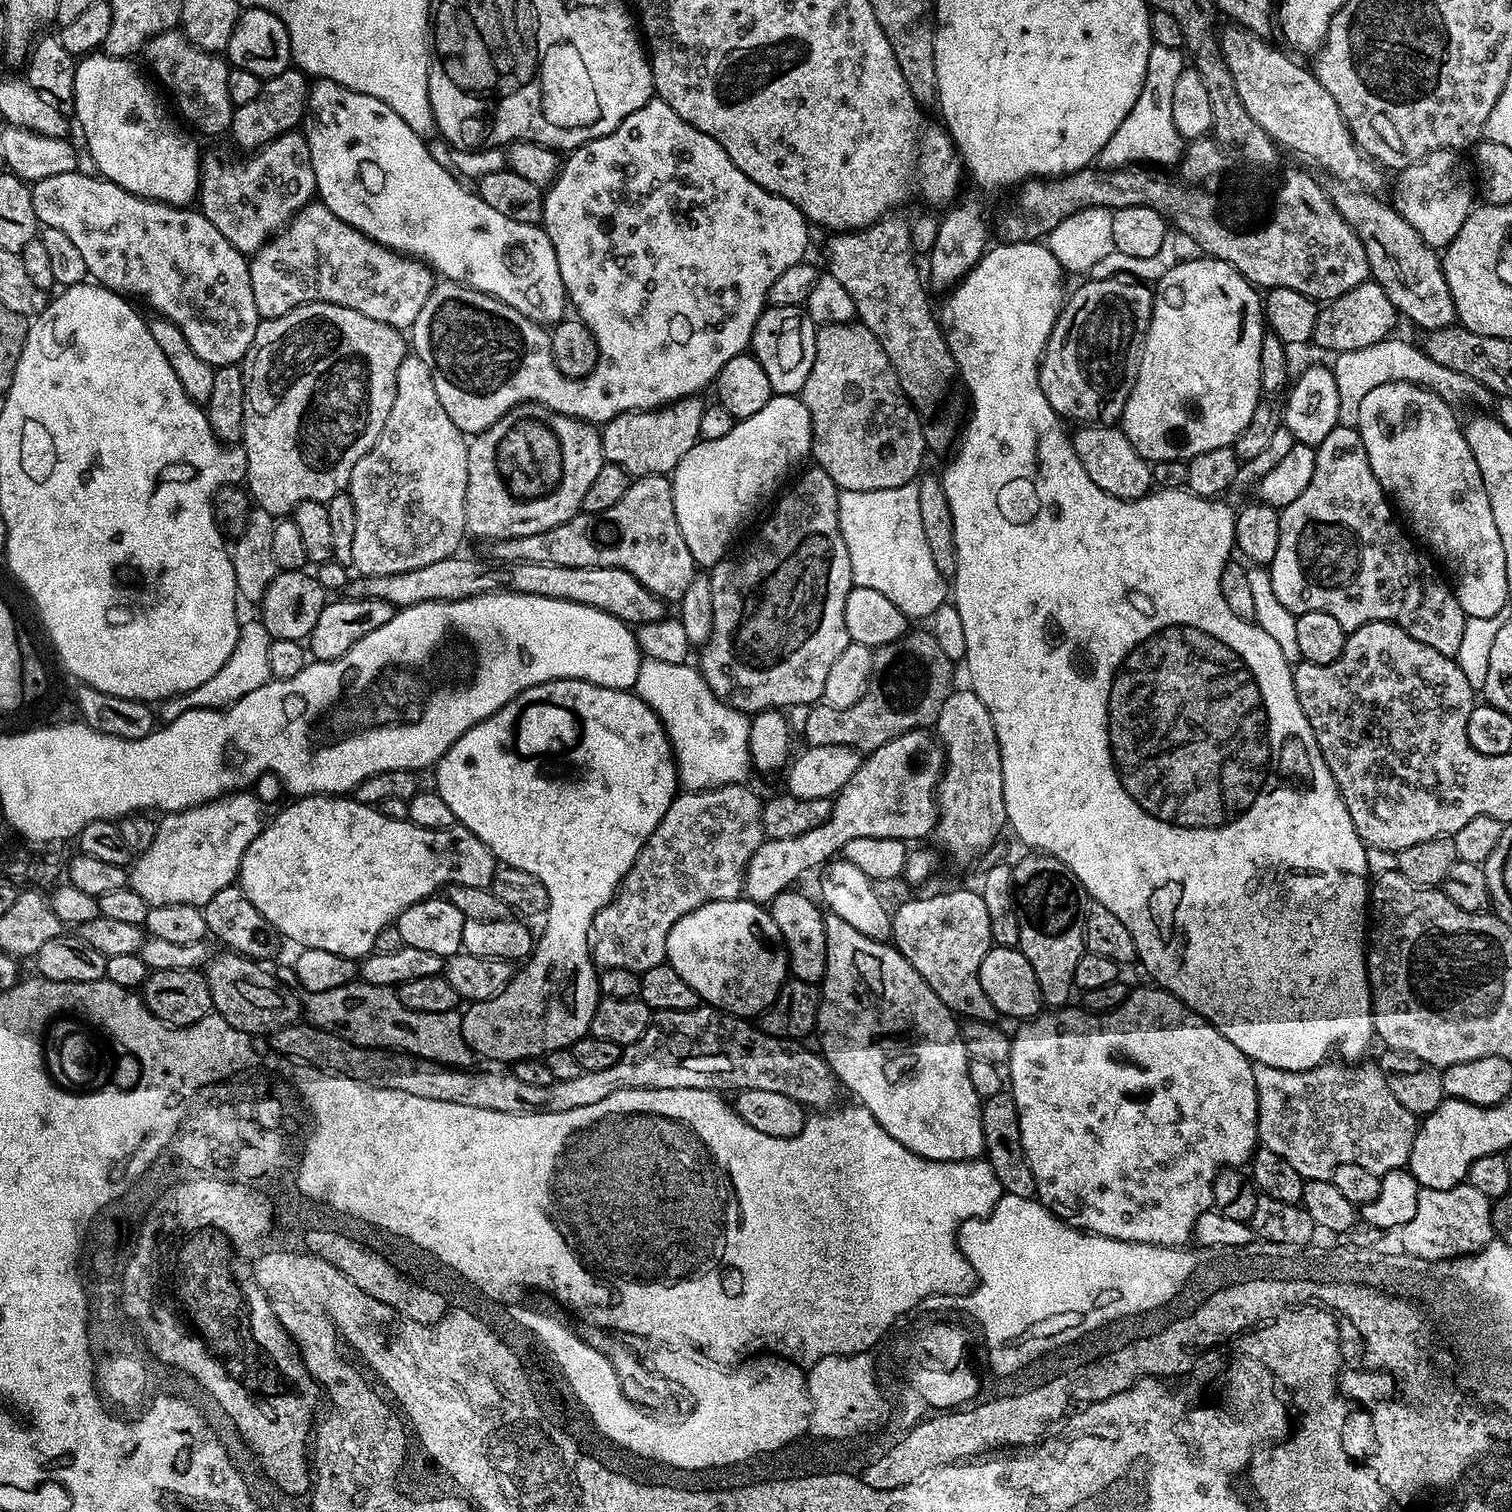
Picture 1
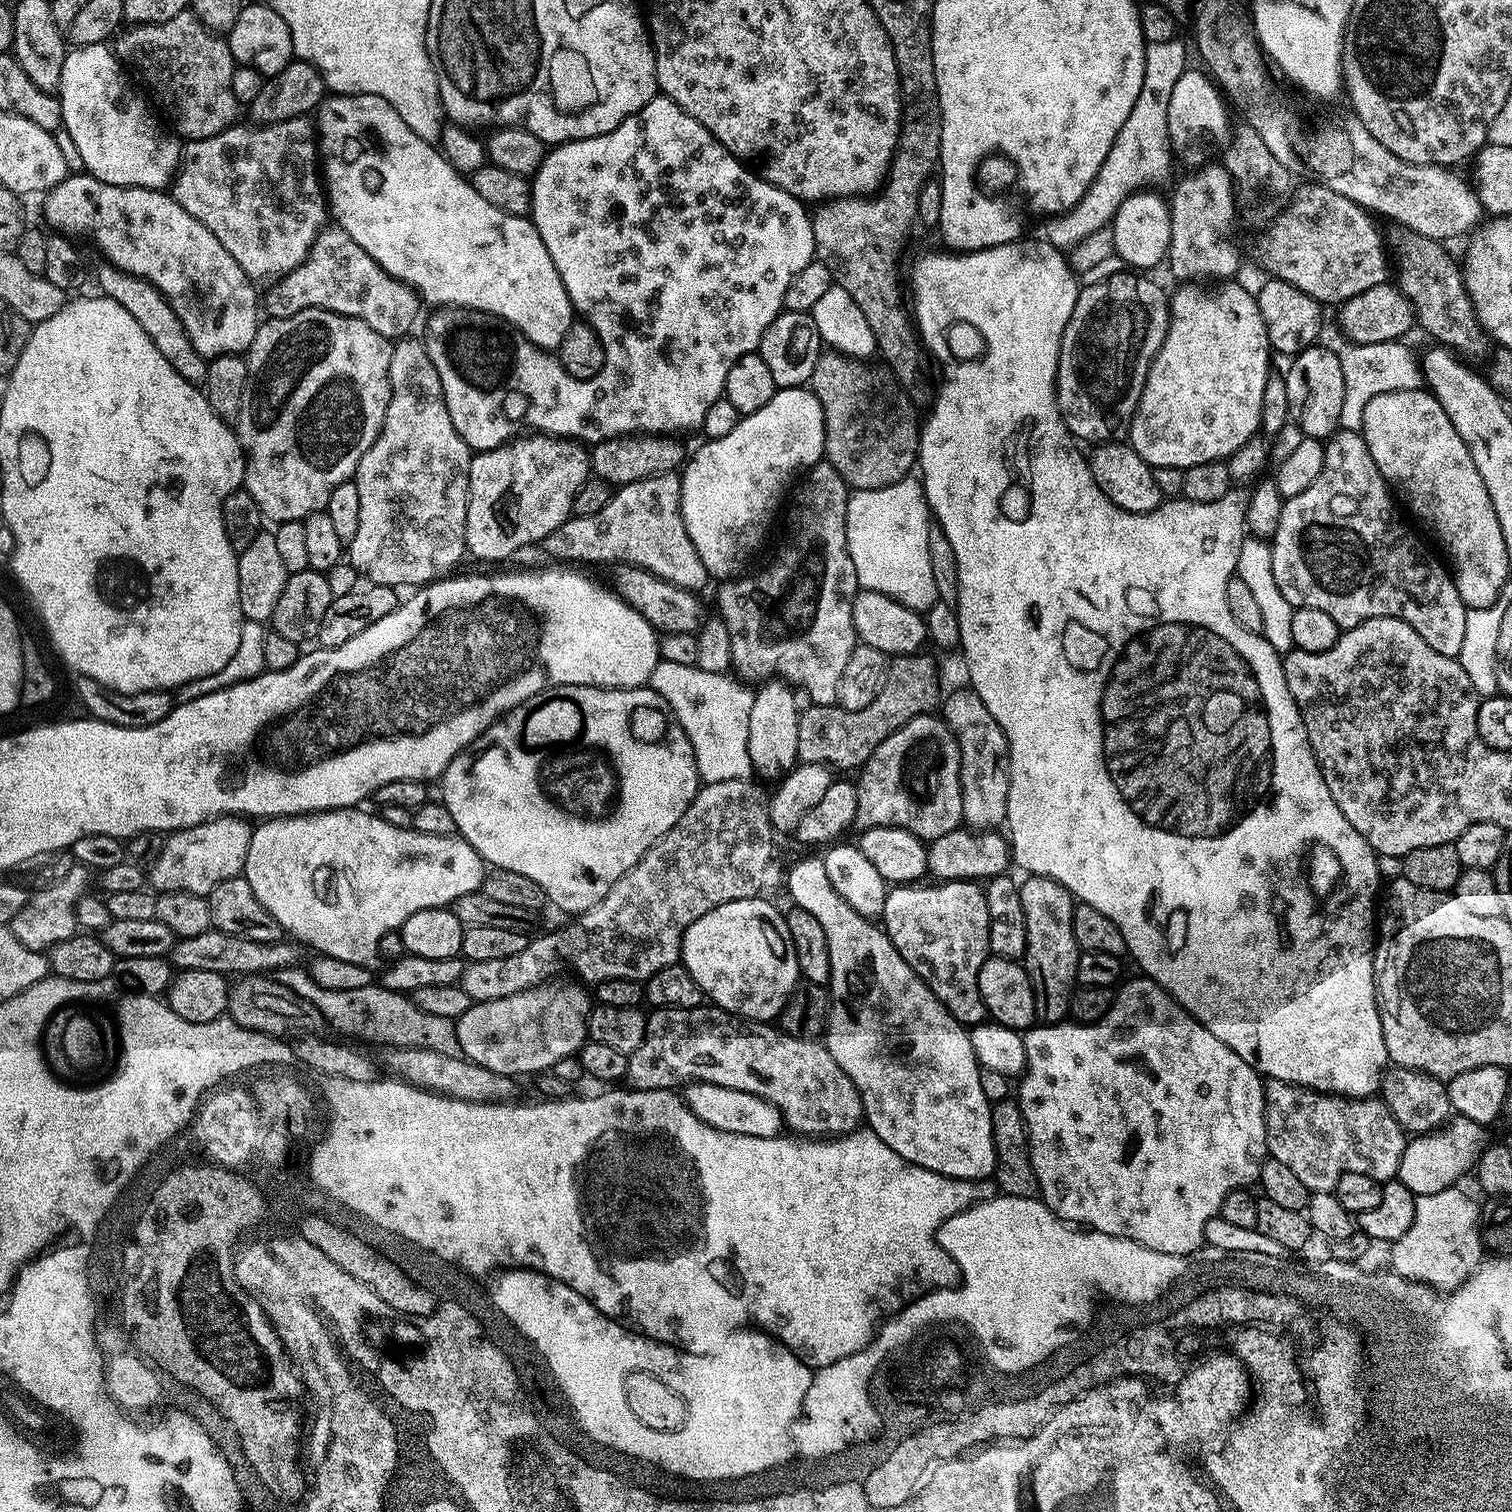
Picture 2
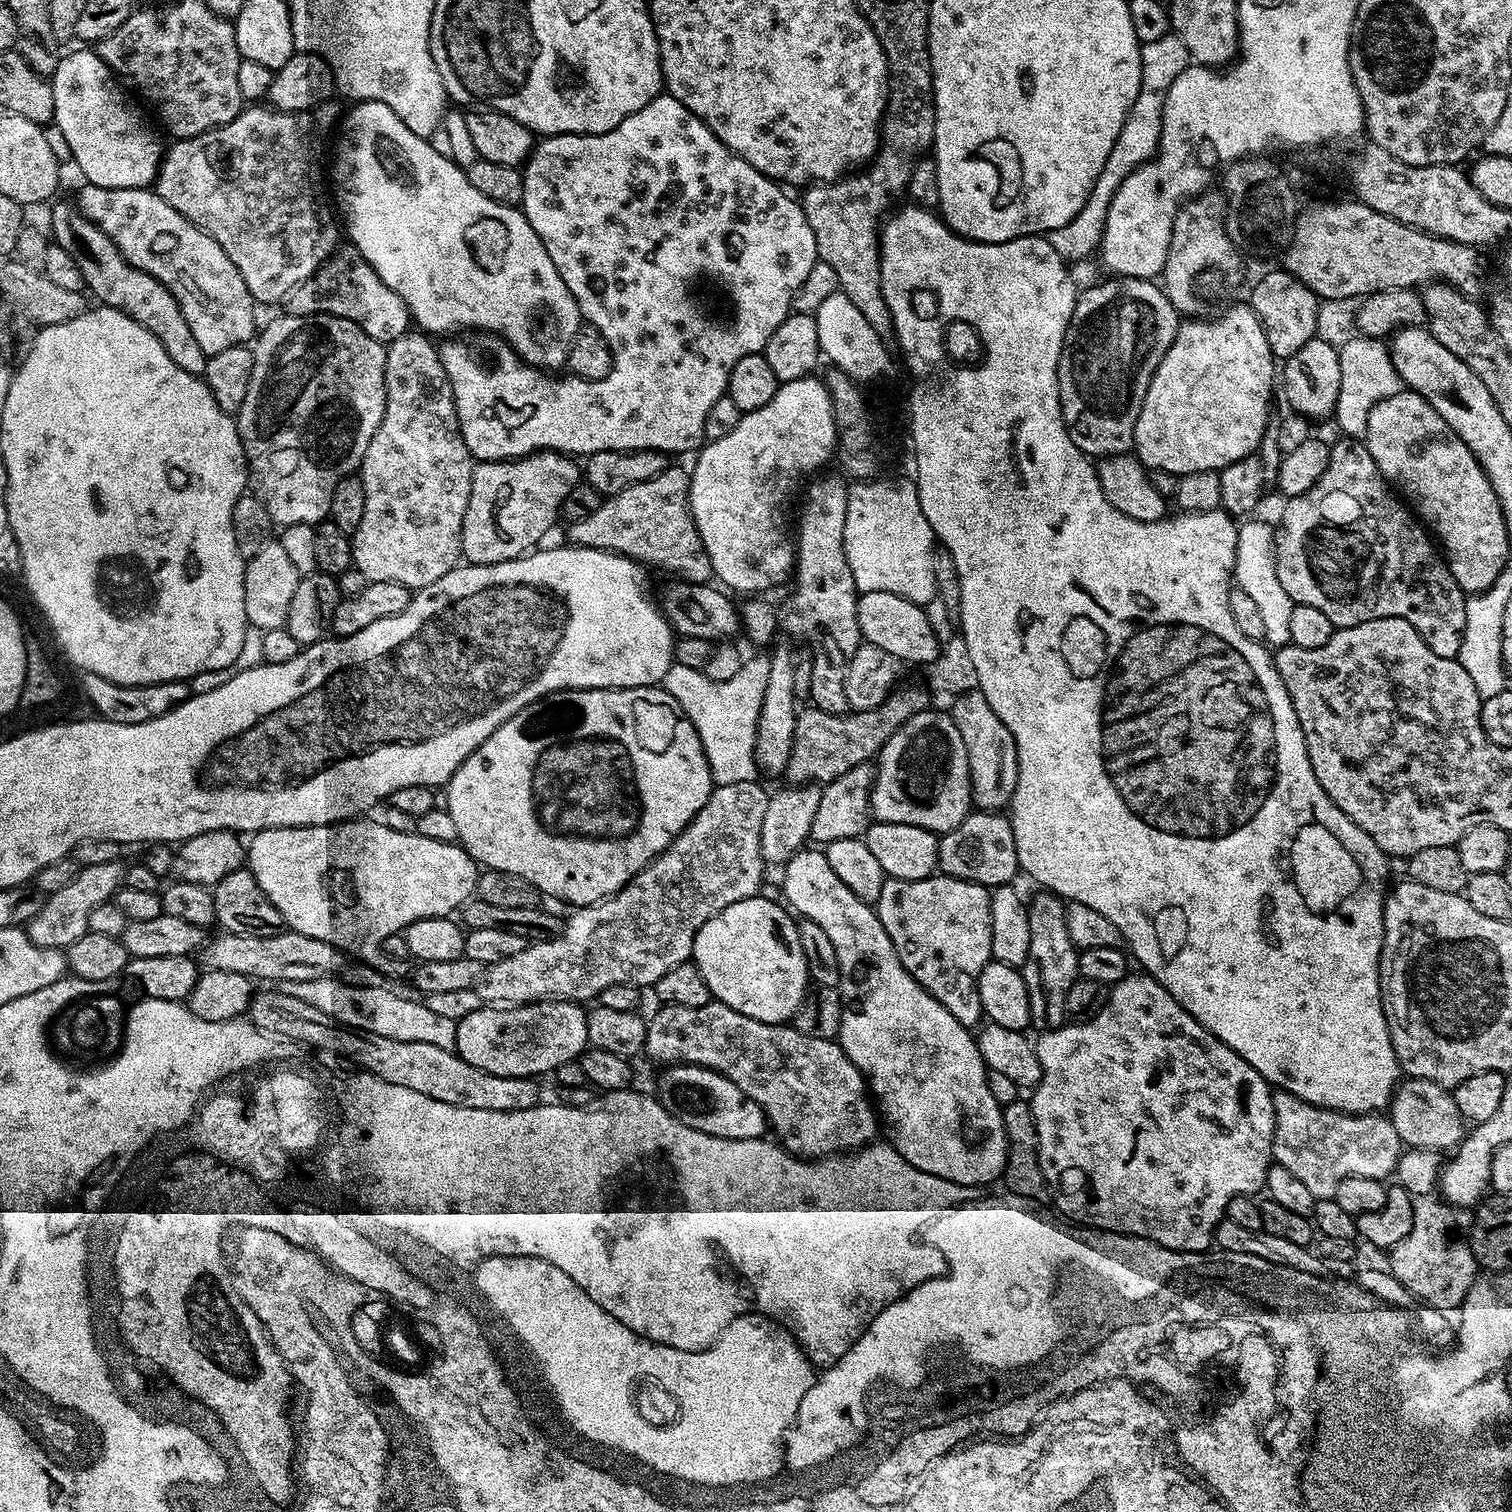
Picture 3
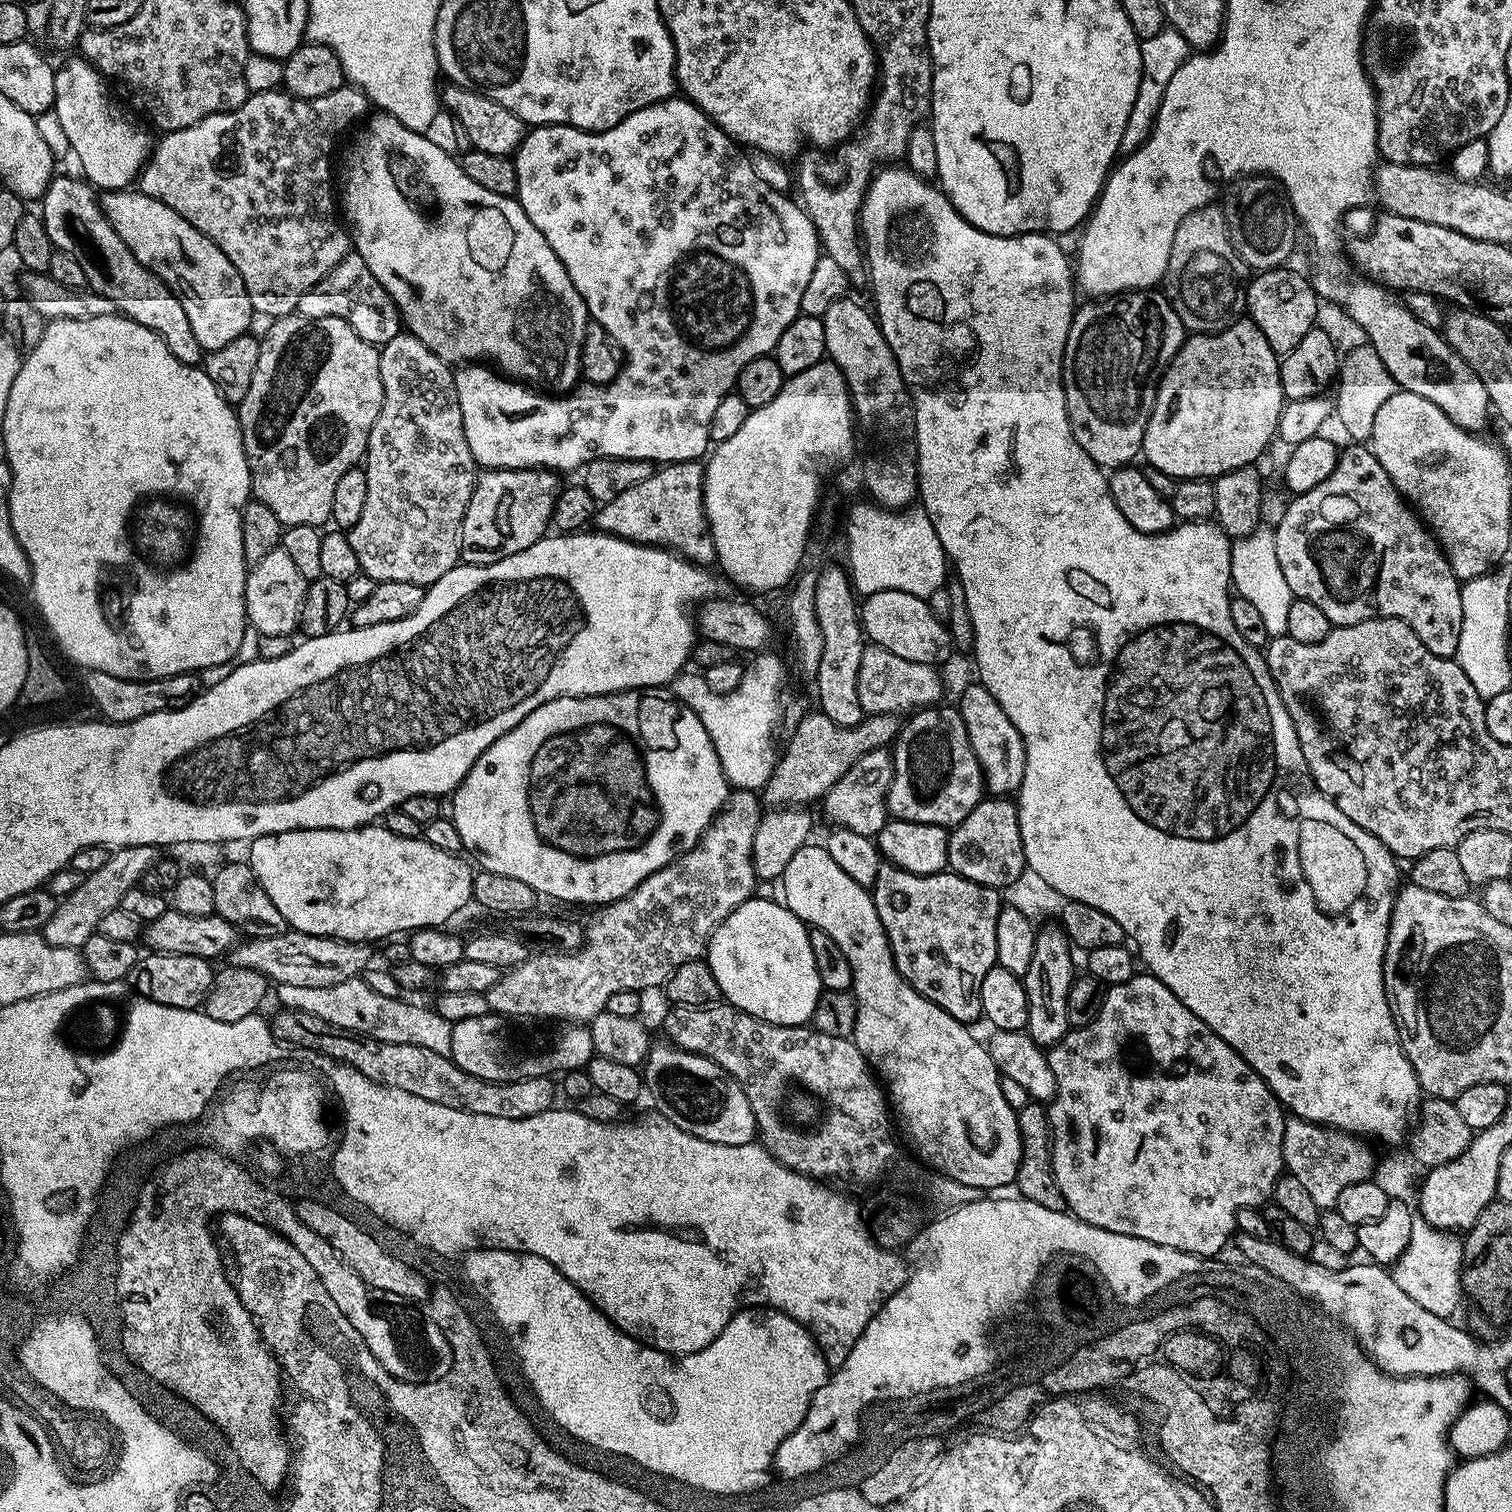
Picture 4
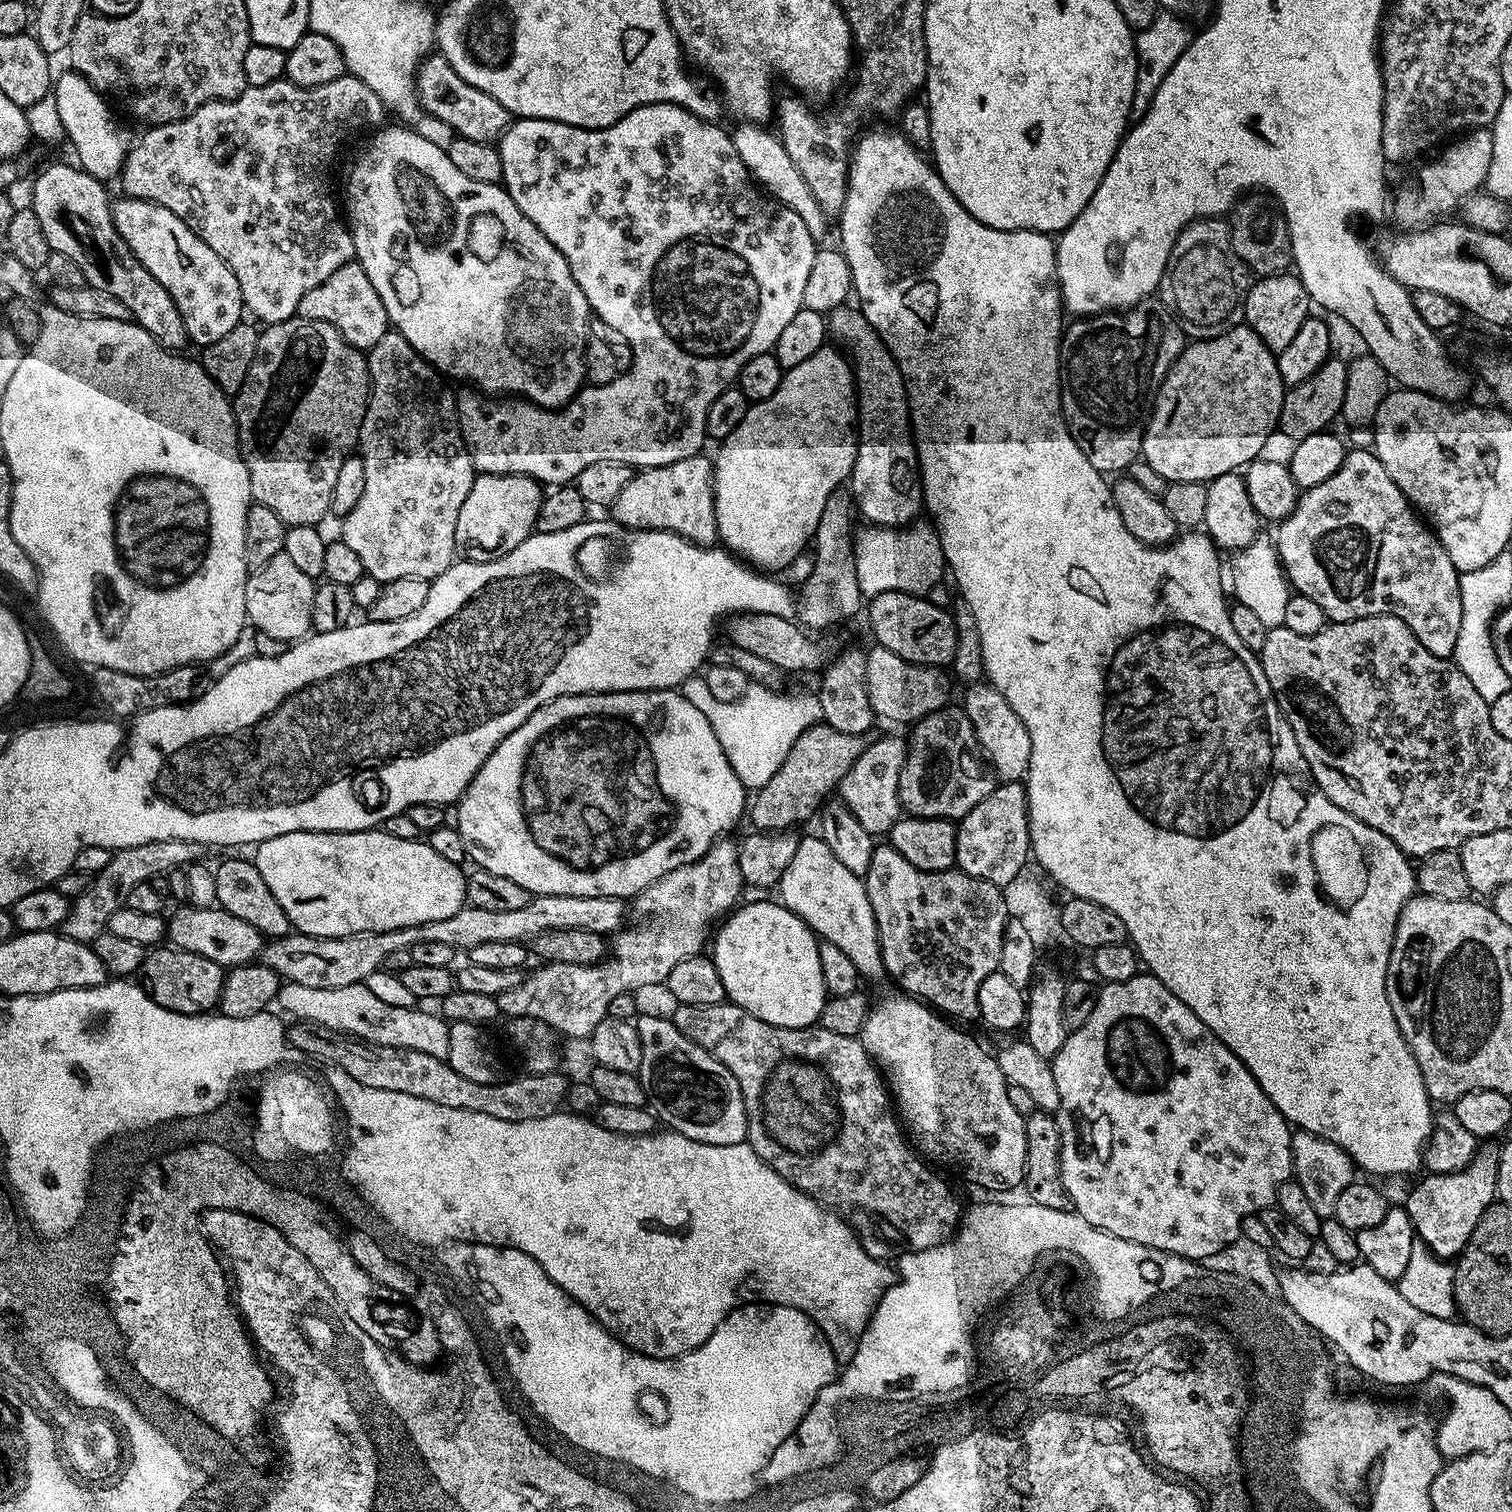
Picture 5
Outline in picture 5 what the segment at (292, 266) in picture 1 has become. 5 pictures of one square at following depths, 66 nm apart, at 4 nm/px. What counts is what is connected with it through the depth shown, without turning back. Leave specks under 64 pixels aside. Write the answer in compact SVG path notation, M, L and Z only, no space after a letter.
M359 262L342 266L326 282L322 282L322 286L310 290L310 294L302 298L299 315L305 320L317 320L334 326L348 344L361 350L374 347L390 331L386 306L382 306L382 298L378 298L374 282L366 278L366 270L362 270Z

